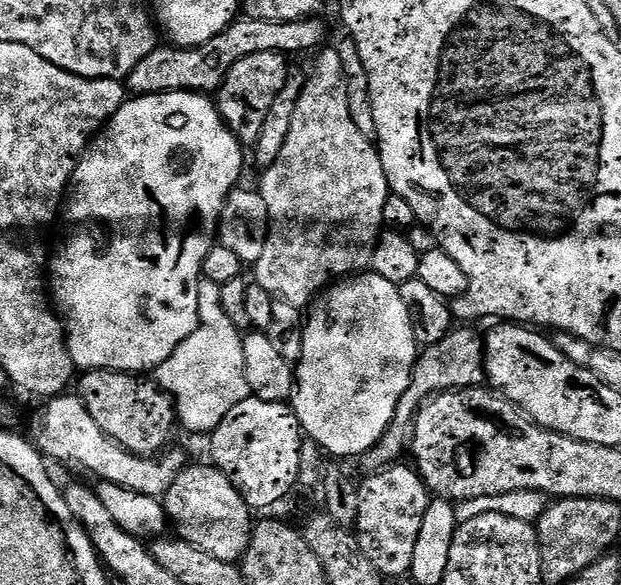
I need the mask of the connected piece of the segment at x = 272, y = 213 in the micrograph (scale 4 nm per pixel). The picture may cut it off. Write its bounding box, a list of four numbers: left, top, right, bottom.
[255,47,391,310]

